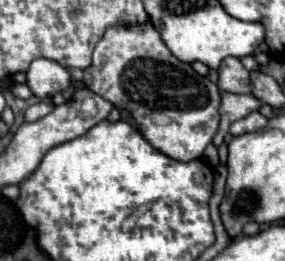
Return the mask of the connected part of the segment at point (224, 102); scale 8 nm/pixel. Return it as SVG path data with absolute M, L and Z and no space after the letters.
M223 92L221 94L221 124L219 130L213 138L213 142L219 146L223 142L223 136L229 132L231 122L245 118L251 112L257 112L261 108L261 102L251 96L251 94L231 94L231 92Z

